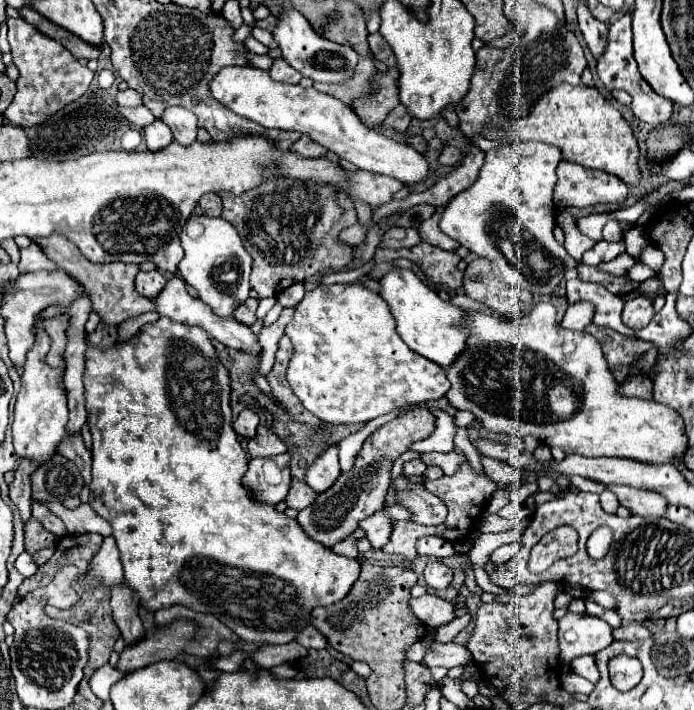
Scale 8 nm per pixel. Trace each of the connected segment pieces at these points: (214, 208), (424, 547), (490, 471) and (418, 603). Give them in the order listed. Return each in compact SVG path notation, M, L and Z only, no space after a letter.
M205 194L205 196L201 198L199 206L201 206L204 214L211 217L220 216L223 209L221 198L219 198L217 194Z
M437 536L419 538L419 542L417 542L417 552L419 552L421 556L433 556L433 558L443 558L443 556L453 556L453 554L457 554L451 542L445 542L443 538L437 538Z
M481 456L481 464L485 474L497 482L497 484L515 484L521 478L521 470L509 466L507 462L497 462L497 458L483 458Z
M433 594L411 598L409 608L423 624L433 626L433 628L437 628L441 624L447 624L455 618L453 604L449 604L447 600L443 600L439 596L433 596Z

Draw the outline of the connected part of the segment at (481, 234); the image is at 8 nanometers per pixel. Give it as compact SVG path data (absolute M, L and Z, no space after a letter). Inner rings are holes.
M537 140L515 142L515 144L491 148L489 152L485 152L485 164L481 168L481 176L477 178L477 182L471 188L467 188L465 192L457 194L445 206L445 212L439 222L439 228L447 236L451 236L453 240L457 240L461 246L469 248L477 256L491 260L491 264L499 272L499 278L505 284L525 288L535 296L553 296L557 286L565 278L565 270L569 270L577 264L567 254L567 250L557 244L557 240L553 236L555 212L557 212L555 204L553 204L553 186L557 182L555 168L557 168L559 160L561 160L561 150L557 150L555 146L549 146L545 142L537 142ZM505 240L515 244L515 252L523 260L523 272L519 268L515 268L515 264L507 258L507 254L503 250Z

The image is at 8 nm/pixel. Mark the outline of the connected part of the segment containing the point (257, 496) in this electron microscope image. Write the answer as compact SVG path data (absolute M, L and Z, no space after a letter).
M285 452L273 458L249 460L247 474L243 474L243 486L251 492L251 498L261 504L279 504L285 500L291 488L291 456Z

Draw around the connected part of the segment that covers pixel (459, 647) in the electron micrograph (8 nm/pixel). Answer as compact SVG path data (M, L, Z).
M427 628L427 652L423 656L425 666L443 666L443 668L453 668L453 666L465 666L469 662L469 650L463 644L455 642L437 642L435 640L435 630Z

